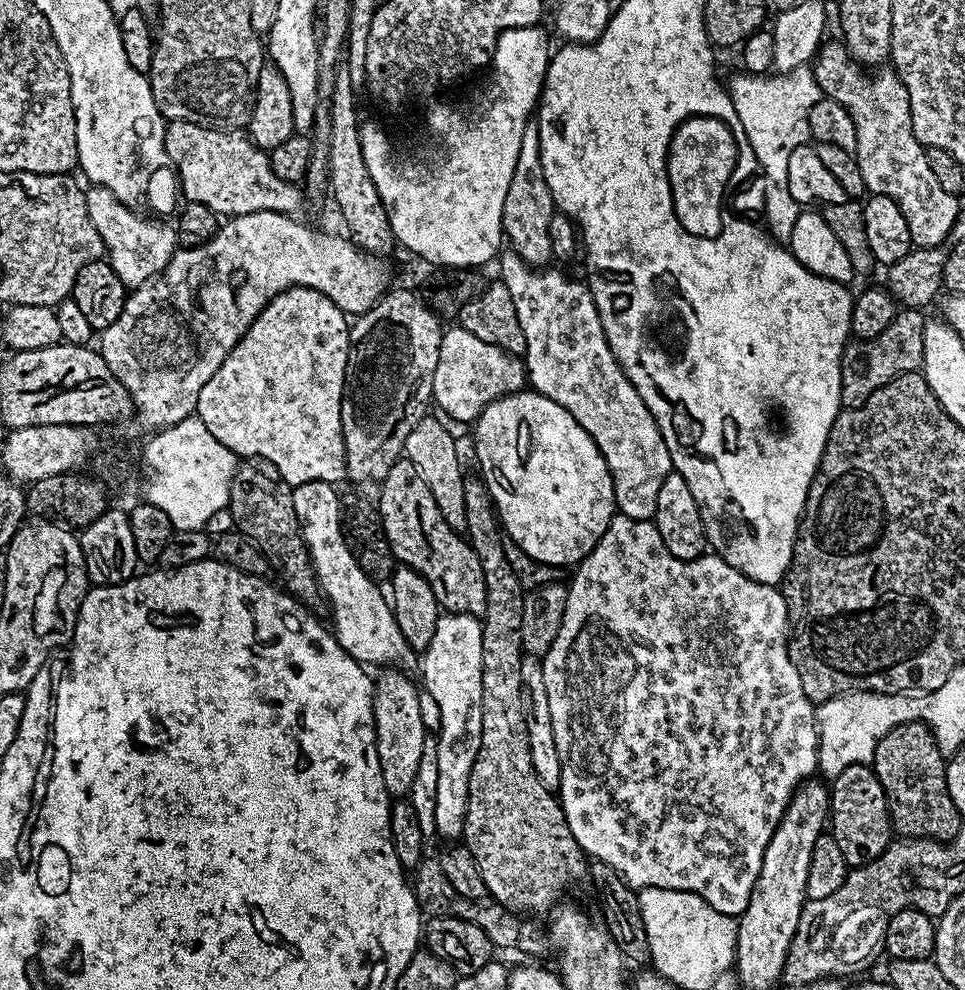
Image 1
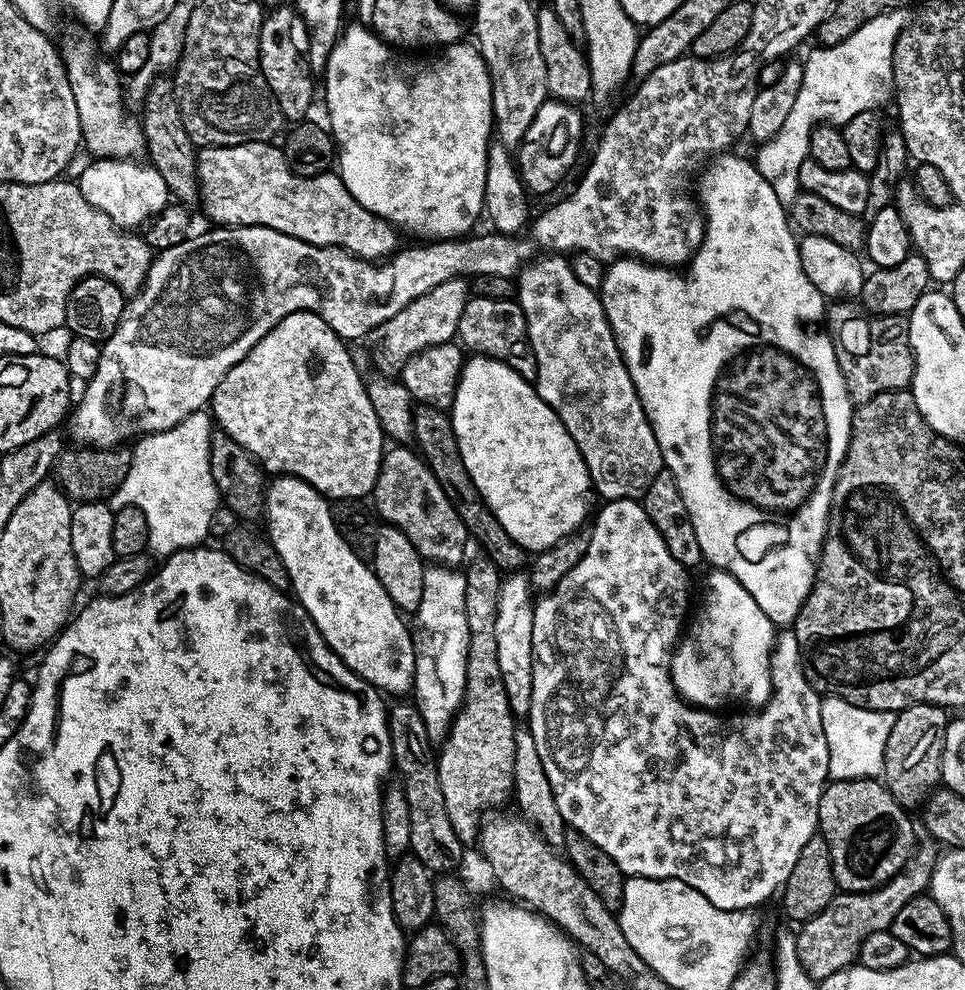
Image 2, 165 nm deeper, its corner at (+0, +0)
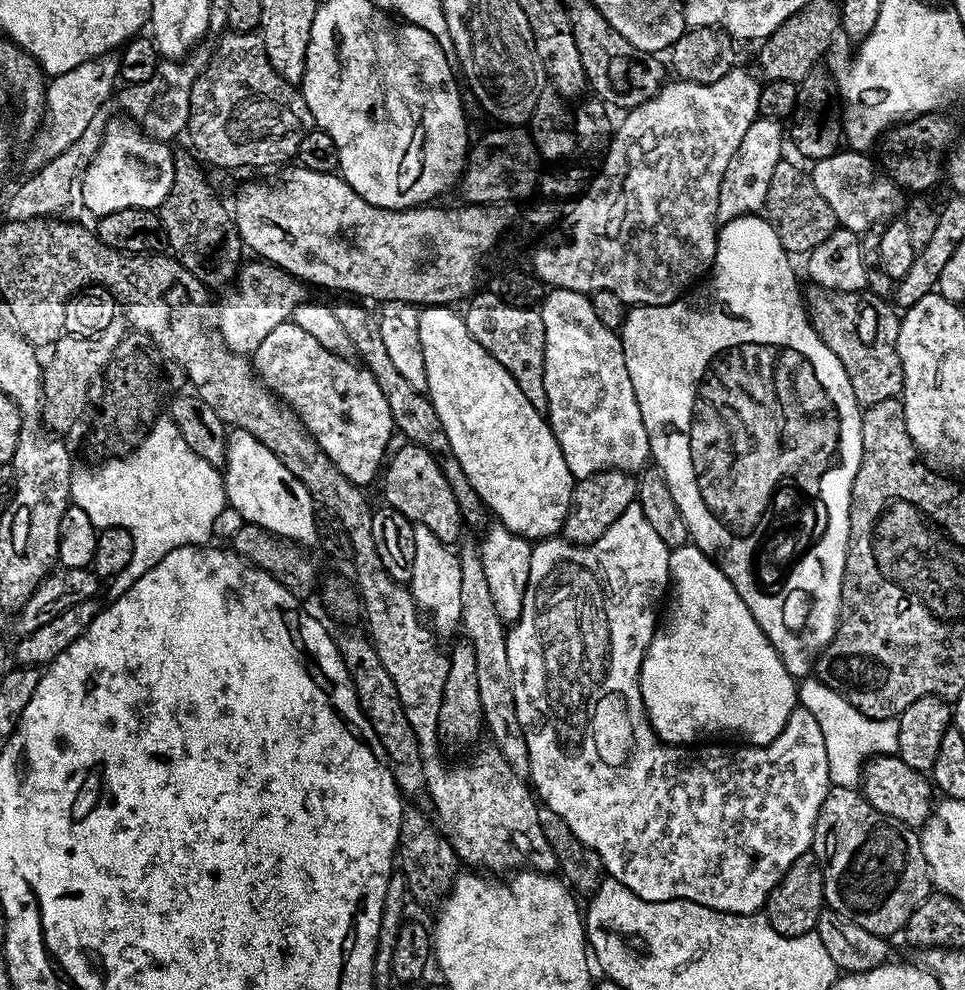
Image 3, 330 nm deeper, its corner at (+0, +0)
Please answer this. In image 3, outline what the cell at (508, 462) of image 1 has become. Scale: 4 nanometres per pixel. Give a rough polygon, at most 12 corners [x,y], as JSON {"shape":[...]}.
{"shape":[[459,311],[415,317],[426,395],[489,513],[555,537],[574,478]]}

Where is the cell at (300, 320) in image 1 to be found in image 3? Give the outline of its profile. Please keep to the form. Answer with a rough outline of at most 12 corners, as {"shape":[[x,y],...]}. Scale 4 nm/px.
{"shape":[[291,322],[250,360],[330,462],[368,486],[394,425],[366,368]]}

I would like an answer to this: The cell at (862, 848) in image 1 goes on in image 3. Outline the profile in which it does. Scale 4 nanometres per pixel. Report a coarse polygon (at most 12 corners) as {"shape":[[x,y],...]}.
{"shape":[[829,787],[824,902],[885,938],[934,889],[915,827]]}

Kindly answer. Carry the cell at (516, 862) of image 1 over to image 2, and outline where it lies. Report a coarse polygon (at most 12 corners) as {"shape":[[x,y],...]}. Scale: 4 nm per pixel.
{"shape":[[491,560],[467,565],[466,690],[436,756],[468,846],[514,792]]}

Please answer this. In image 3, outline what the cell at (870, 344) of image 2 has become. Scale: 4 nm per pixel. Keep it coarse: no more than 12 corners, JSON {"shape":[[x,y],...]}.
{"shape":[[812,284],[808,321],[857,404],[904,390],[900,316],[885,297]]}

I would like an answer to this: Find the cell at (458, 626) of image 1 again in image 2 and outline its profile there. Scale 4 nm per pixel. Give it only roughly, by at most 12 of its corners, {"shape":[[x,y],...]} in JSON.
{"shape":[[428,566],[414,703],[433,745],[466,690],[466,578]]}

